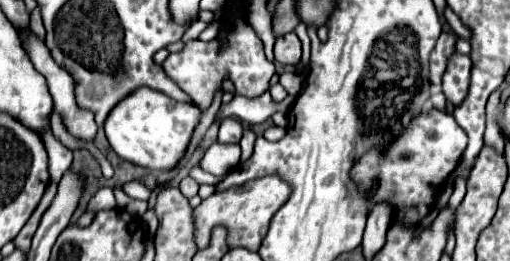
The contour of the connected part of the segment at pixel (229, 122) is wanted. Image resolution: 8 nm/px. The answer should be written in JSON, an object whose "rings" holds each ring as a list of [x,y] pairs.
{"rings":[[[225,119],[219,127],[219,143],[239,143],[243,135],[243,127],[237,119]]]}

